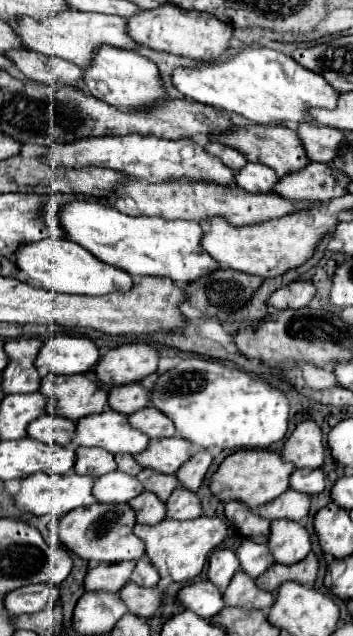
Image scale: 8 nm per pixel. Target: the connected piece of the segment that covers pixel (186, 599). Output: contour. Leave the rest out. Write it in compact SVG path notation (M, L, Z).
M207 580L193 582L177 592L177 602L183 604L187 610L193 610L201 618L209 620L223 608L223 594Z

